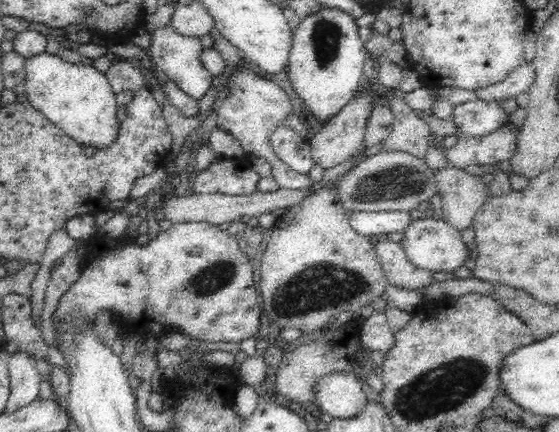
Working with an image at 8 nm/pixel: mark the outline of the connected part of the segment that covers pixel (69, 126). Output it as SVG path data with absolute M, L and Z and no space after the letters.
M42 52L26 59L24 66L27 102L41 112L72 140L93 148L109 147L117 137L120 123L116 118L116 94L106 75L83 63L70 64L58 55Z

